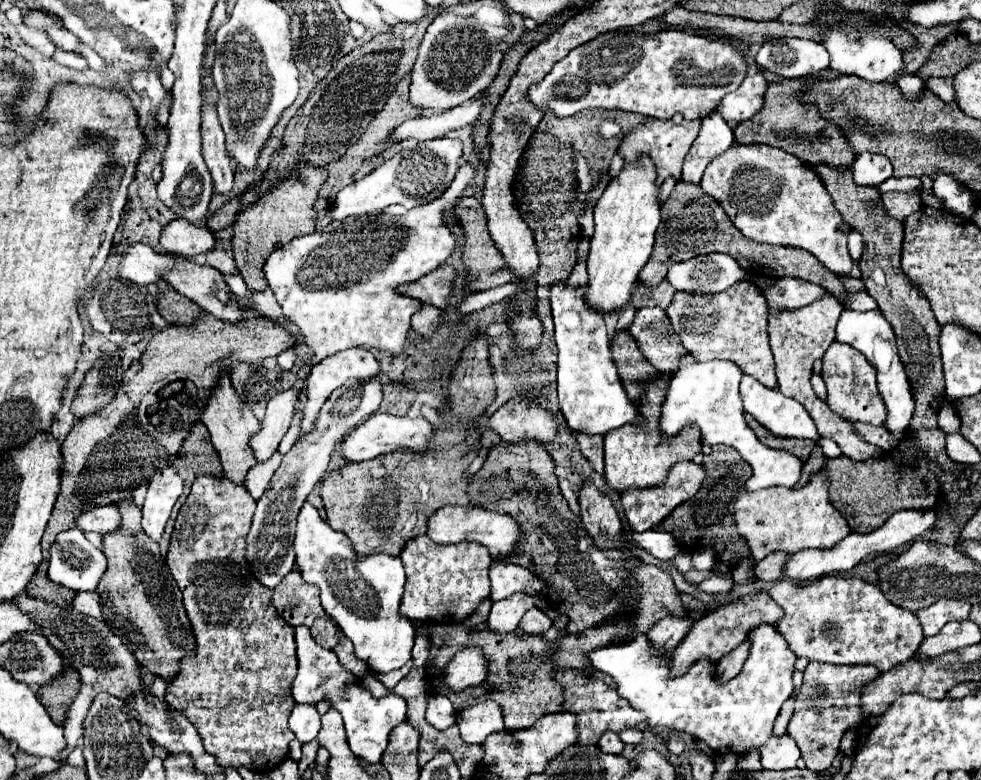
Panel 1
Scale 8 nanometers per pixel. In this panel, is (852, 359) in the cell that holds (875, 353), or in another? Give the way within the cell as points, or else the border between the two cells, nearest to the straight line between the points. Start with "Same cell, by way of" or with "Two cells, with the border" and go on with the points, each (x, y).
Two cells, with the border (836, 341), (848, 344), (865, 355), (865, 358), (876, 370), (879, 394), (883, 397), (887, 407)

